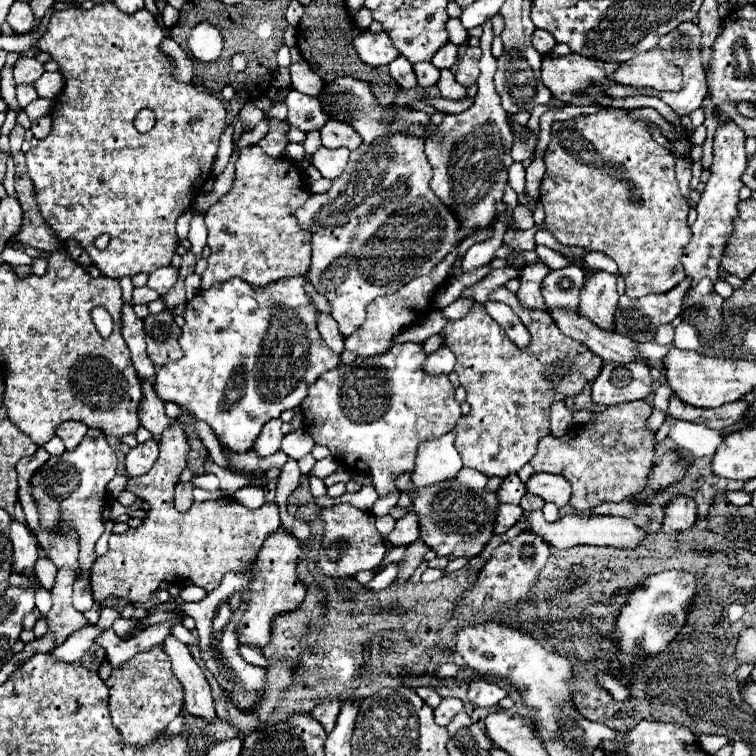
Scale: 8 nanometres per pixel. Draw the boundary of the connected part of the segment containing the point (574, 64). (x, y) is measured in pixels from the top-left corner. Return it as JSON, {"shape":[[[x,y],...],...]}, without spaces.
{"shape":[[[574,52],[568,56],[544,54],[542,56],[542,80],[544,80],[544,86],[552,92],[552,96],[566,102],[568,106],[592,106],[596,104],[598,96],[604,96],[602,86],[612,86],[612,82],[606,76],[610,76],[618,66],[620,64],[586,58]]]}

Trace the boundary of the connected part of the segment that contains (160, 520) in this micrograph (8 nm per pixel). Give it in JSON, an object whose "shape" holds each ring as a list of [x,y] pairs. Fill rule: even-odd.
{"shape":[[[176,420],[176,424],[164,430],[158,446],[160,456],[150,472],[138,478],[128,478],[126,484],[128,492],[148,502],[148,514],[142,520],[142,526],[110,536],[108,552],[94,562],[92,596],[100,606],[104,606],[108,598],[144,604],[158,590],[160,582],[178,588],[200,586],[206,592],[212,592],[220,586],[226,572],[242,572],[244,566],[256,558],[266,536],[280,528],[278,506],[274,502],[264,504],[258,510],[248,510],[232,498],[220,498],[194,502],[188,512],[178,512],[172,504],[174,486],[180,482],[180,472],[186,468],[190,452],[184,424]]]}

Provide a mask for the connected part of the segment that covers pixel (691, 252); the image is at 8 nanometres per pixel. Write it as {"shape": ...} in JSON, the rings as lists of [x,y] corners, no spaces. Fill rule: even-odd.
{"shape":[[[734,122],[720,124],[714,134],[714,164],[710,168],[712,176],[706,182],[706,190],[696,206],[698,218],[690,226],[692,240],[684,248],[682,264],[686,268],[686,274],[694,280],[710,278],[712,282],[718,280],[718,266],[720,256],[724,252],[724,244],[728,242],[728,236],[732,234],[732,218],[738,212],[738,194],[742,188],[742,172],[746,168],[746,150],[744,150],[746,134],[742,128],[738,128]]]}

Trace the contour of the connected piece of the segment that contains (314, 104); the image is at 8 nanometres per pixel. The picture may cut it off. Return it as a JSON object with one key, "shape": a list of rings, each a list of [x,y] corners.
{"shape":[[[290,90],[286,96],[286,106],[288,106],[288,124],[302,130],[320,130],[330,116],[322,112],[322,102],[318,98],[310,98],[306,94],[300,94],[298,90]]]}

